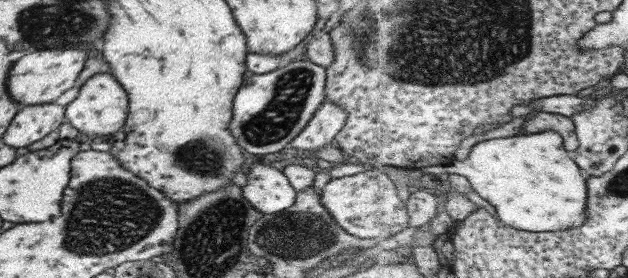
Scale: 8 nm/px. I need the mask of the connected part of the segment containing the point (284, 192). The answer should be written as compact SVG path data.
M261 163L251 164L245 184L241 186L241 194L262 214L275 214L289 208L296 196L281 171Z

